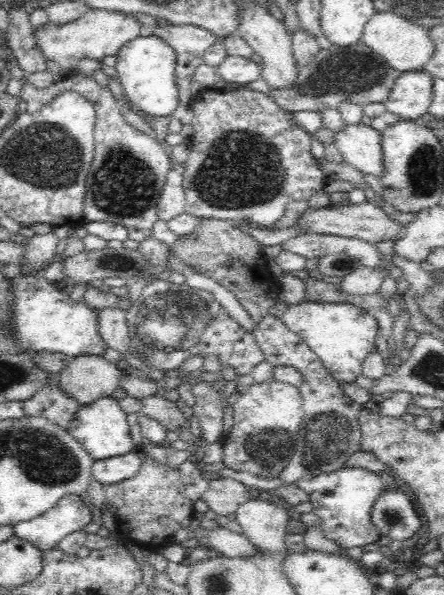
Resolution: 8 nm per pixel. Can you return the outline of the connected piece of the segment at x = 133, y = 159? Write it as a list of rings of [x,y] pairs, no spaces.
[[[71,73],[62,80],[54,82],[46,89],[36,89],[25,81],[20,98],[27,104],[38,101],[42,106],[51,104],[62,92],[74,91],[90,100],[96,110],[94,131],[93,160],[87,175],[84,200],[84,223],[111,221],[126,228],[151,231],[158,221],[158,202],[161,196],[167,173],[172,167],[170,150],[152,136],[140,133],[128,124],[124,117],[127,104],[117,99],[104,82],[97,82],[92,76]]]

